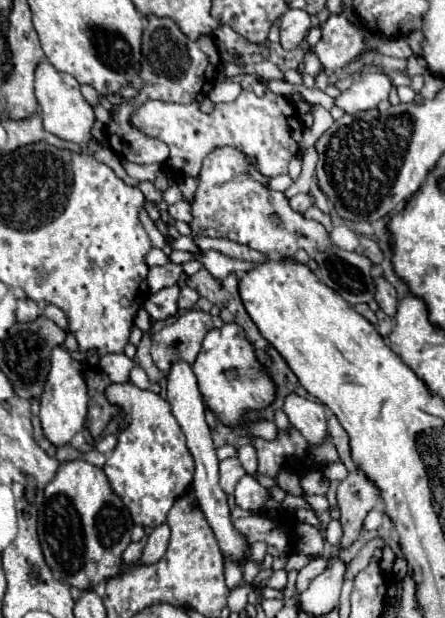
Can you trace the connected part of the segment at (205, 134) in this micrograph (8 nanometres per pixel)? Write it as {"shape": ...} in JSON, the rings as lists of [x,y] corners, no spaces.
{"shape":[[[243,90],[233,102],[213,104],[211,114],[201,112],[197,102],[171,104],[161,100],[147,100],[131,114],[131,124],[141,134],[157,138],[169,146],[169,158],[163,168],[169,170],[169,174],[175,178],[197,178],[203,158],[211,150],[223,146],[231,146],[243,152],[267,178],[287,174],[287,164],[293,156],[299,154],[299,142],[303,134],[303,126],[293,100],[271,90],[267,90],[263,96],[257,96],[251,90]]]}

